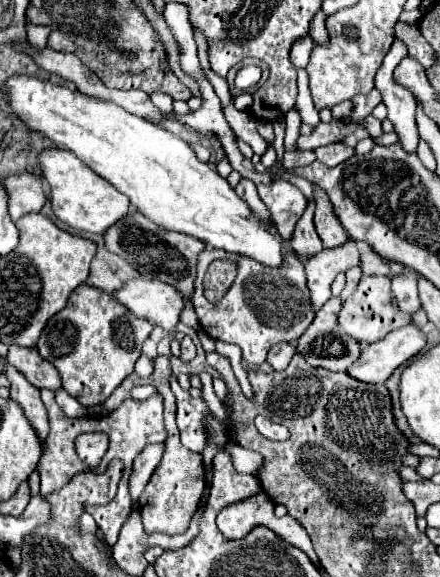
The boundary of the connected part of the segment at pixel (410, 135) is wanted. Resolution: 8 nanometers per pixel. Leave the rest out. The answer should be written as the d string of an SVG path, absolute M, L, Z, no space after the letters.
M395 39L381 69L377 71L375 87L381 91L383 103L387 105L389 111L387 119L393 123L393 131L399 137L399 145L405 149L405 153L417 153L417 145L421 139L415 123L417 103L413 101L411 93L405 87L395 85L393 81L393 69L399 65L399 61L405 55L407 55L407 45L401 39Z

